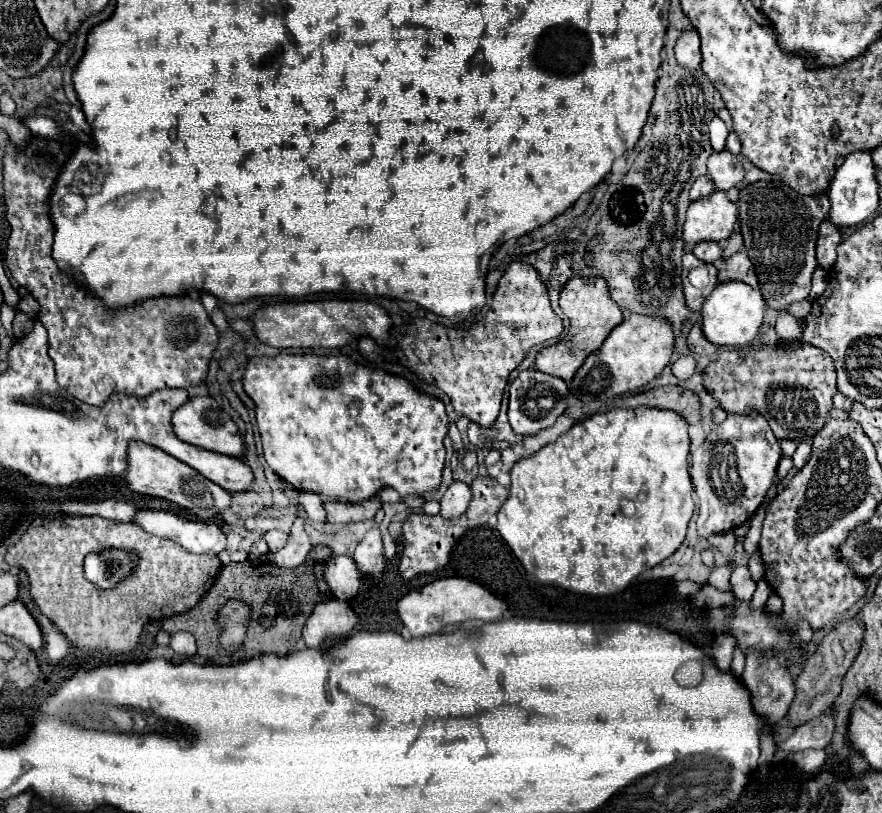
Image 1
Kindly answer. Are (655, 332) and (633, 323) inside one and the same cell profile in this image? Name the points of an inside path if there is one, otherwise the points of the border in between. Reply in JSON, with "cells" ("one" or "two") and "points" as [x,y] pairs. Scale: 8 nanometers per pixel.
{"cells":"one","points":[[652,327]]}

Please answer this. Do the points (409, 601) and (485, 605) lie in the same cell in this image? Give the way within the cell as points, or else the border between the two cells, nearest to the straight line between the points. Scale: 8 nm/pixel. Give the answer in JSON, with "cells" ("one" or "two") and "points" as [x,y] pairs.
{"cells":"one","points":[[447,601]]}

